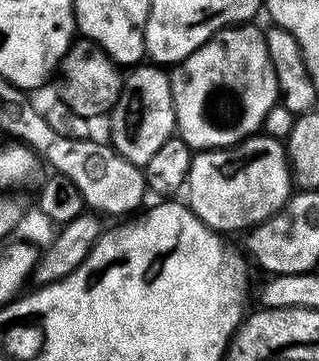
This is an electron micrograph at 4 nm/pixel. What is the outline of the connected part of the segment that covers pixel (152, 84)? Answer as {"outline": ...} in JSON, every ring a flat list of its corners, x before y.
{"outline":[[141,63,124,77,124,89,118,103,112,108,112,137,115,148,130,163,143,167,150,158,177,132,176,112,172,98,172,78,155,63]]}

